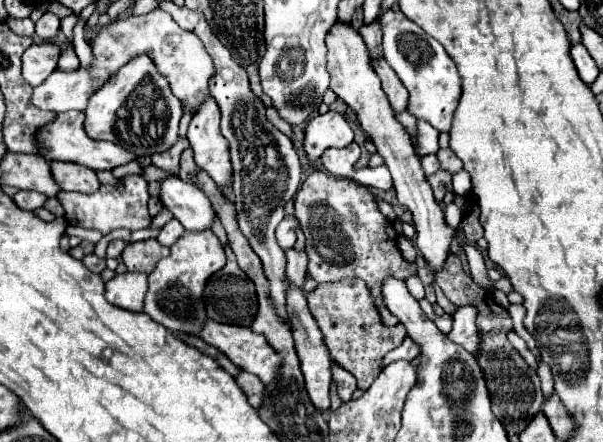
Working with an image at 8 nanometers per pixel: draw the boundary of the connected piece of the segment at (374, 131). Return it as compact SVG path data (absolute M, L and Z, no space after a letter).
M337 23L331 27L327 35L327 67L331 75L331 91L345 101L355 113L363 127L363 131L369 135L381 157L385 159L385 165L389 167L393 175L393 185L397 193L397 201L407 207L413 213L413 225L417 229L417 249L423 253L431 269L439 269L449 253L449 245L453 241L453 229L445 223L445 215L439 207L439 203L433 199L433 191L421 171L421 159L415 153L415 147L407 135L407 131L401 127L401 123L395 119L393 109L389 107L387 95L381 89L381 81L377 79L377 73L371 67L369 51L357 31L351 29L351 25Z

